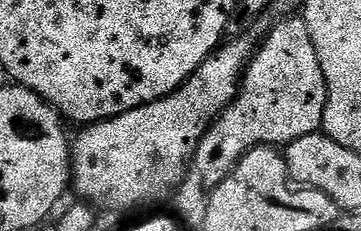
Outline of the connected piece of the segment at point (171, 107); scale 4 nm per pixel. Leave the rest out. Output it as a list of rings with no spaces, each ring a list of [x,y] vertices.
[[[264,18],[257,20],[250,29],[251,34],[237,36],[223,43],[206,58],[206,62],[202,62],[200,69],[181,88],[169,96],[146,106],[138,106],[121,116],[87,125],[81,131],[84,133],[77,140],[75,137],[70,144],[70,184],[74,192],[76,188],[80,195],[77,197],[83,198],[96,210],[105,208],[108,212],[128,212],[139,204],[152,204],[155,200],[162,199],[168,191],[169,195],[189,171],[198,142],[208,127],[232,105],[233,98],[239,94],[244,72],[258,47],[258,40],[252,35],[263,37],[270,27],[269,21],[266,21]]]

